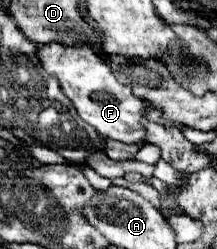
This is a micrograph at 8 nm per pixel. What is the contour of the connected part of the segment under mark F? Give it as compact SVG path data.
M49 42L39 46L35 54L43 70L59 80L63 94L73 102L77 114L101 136L125 144L137 144L143 140L143 128L139 128L139 120L143 120L143 110L147 108L147 104L135 98L131 94L131 88L127 88L115 78L111 68L91 46L63 46L59 42Z

